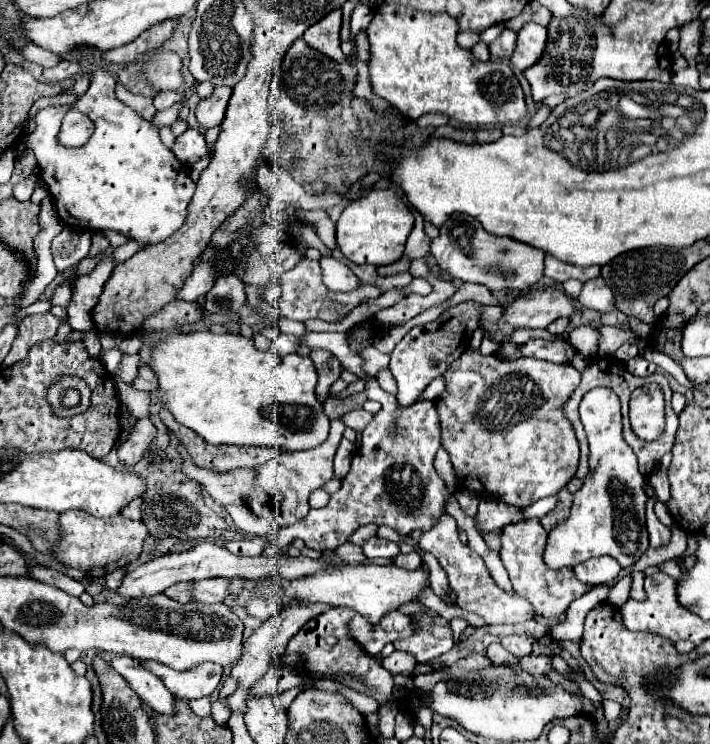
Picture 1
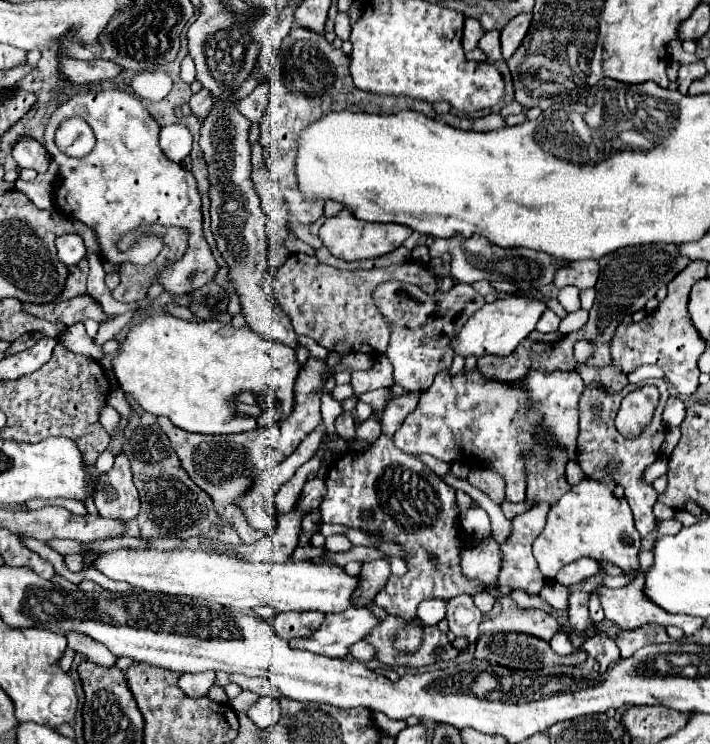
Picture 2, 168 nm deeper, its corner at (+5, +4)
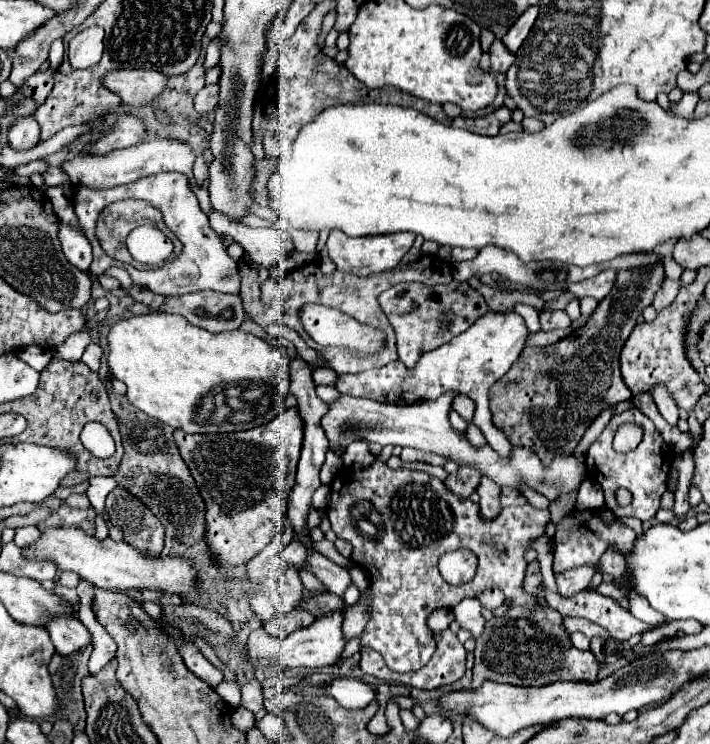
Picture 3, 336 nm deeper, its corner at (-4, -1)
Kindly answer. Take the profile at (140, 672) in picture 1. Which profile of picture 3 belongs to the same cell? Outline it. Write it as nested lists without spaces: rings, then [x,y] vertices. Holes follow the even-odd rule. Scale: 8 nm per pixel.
[[[52,617],[46,629],[60,655],[70,655],[92,645],[90,631],[76,617]]]

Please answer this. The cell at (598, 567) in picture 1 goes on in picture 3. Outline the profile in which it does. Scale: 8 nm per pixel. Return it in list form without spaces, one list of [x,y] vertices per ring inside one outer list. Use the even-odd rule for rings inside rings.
[[[576,567],[570,571],[564,571],[562,575],[556,575],[558,591],[562,597],[572,597],[584,589],[588,589],[596,569],[594,567]]]

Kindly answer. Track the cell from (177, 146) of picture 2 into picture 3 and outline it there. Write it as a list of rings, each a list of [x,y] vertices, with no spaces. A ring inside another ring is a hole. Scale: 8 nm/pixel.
[[[152,139],[138,147],[118,149],[104,157],[92,157],[92,155],[76,155],[74,159],[62,163],[62,171],[68,173],[72,185],[90,185],[90,187],[116,187],[122,183],[132,183],[134,179],[154,175],[160,171],[178,171],[186,177],[192,177],[194,167],[194,151],[188,143],[178,139]]]

